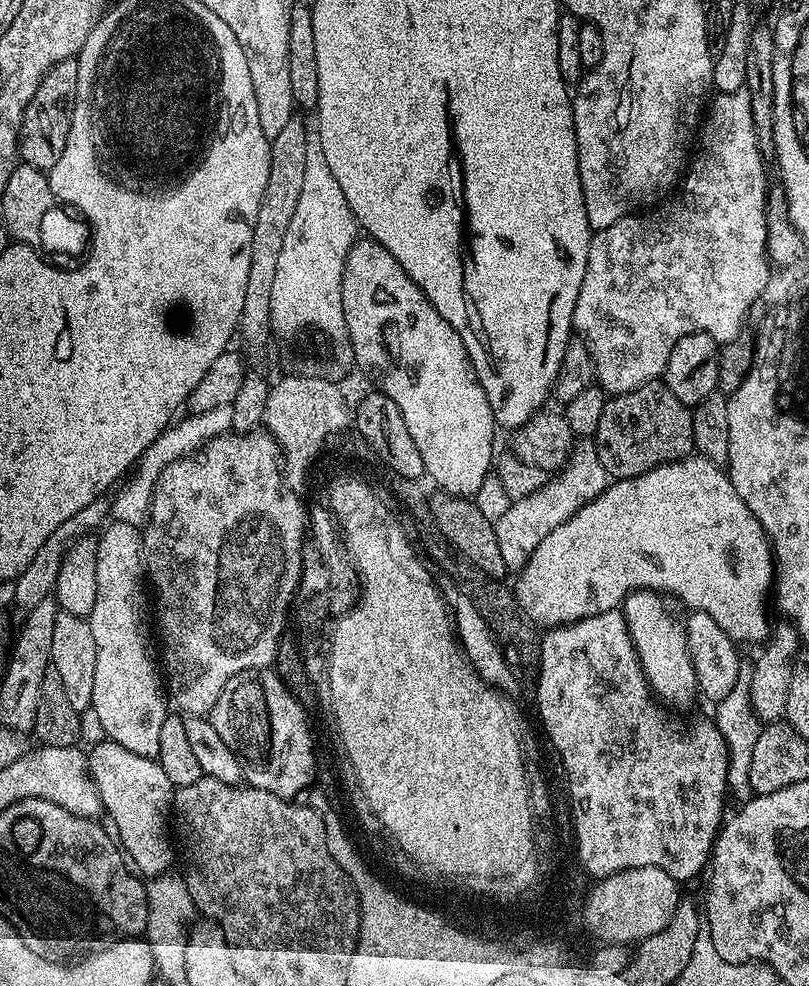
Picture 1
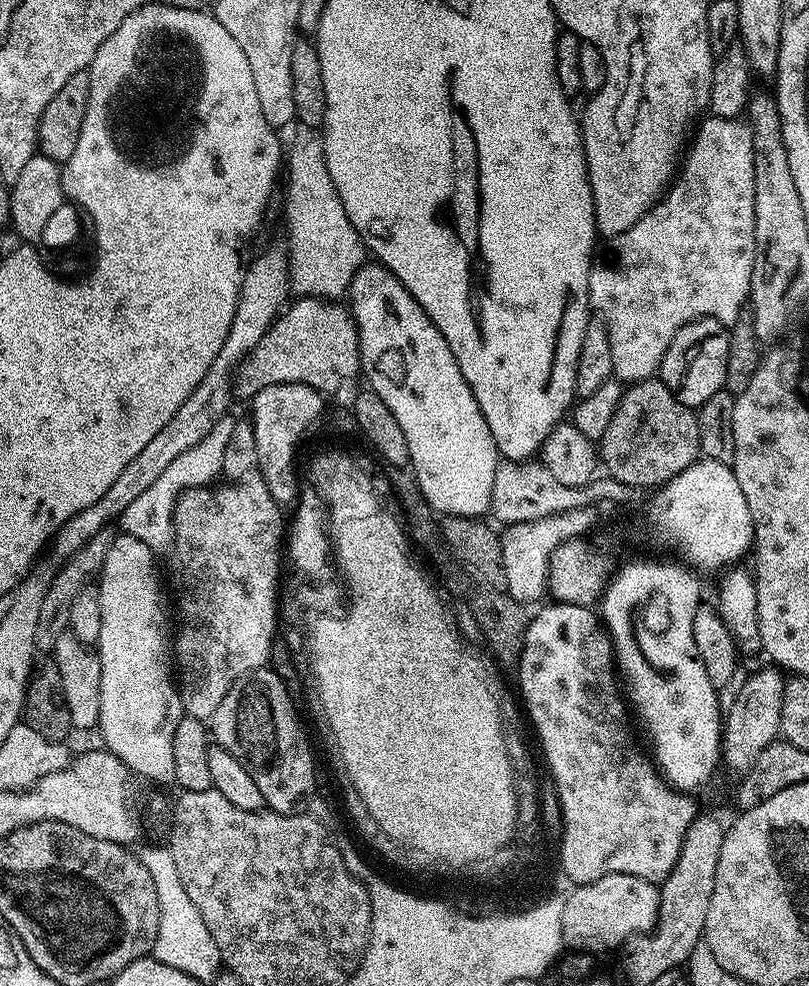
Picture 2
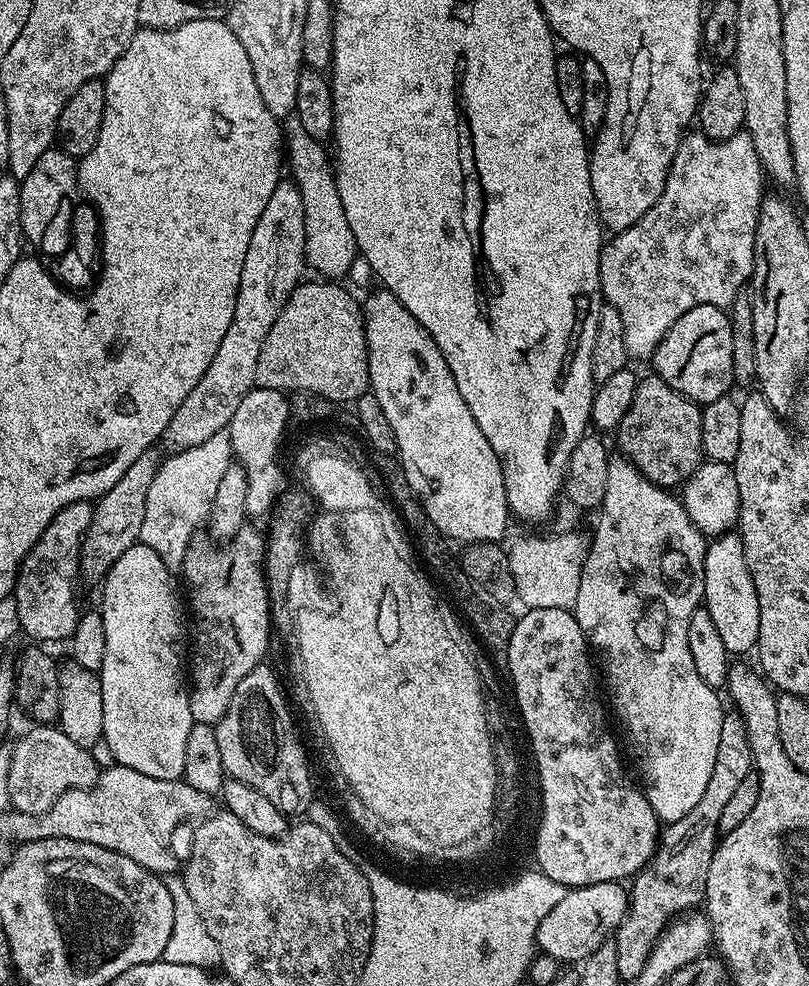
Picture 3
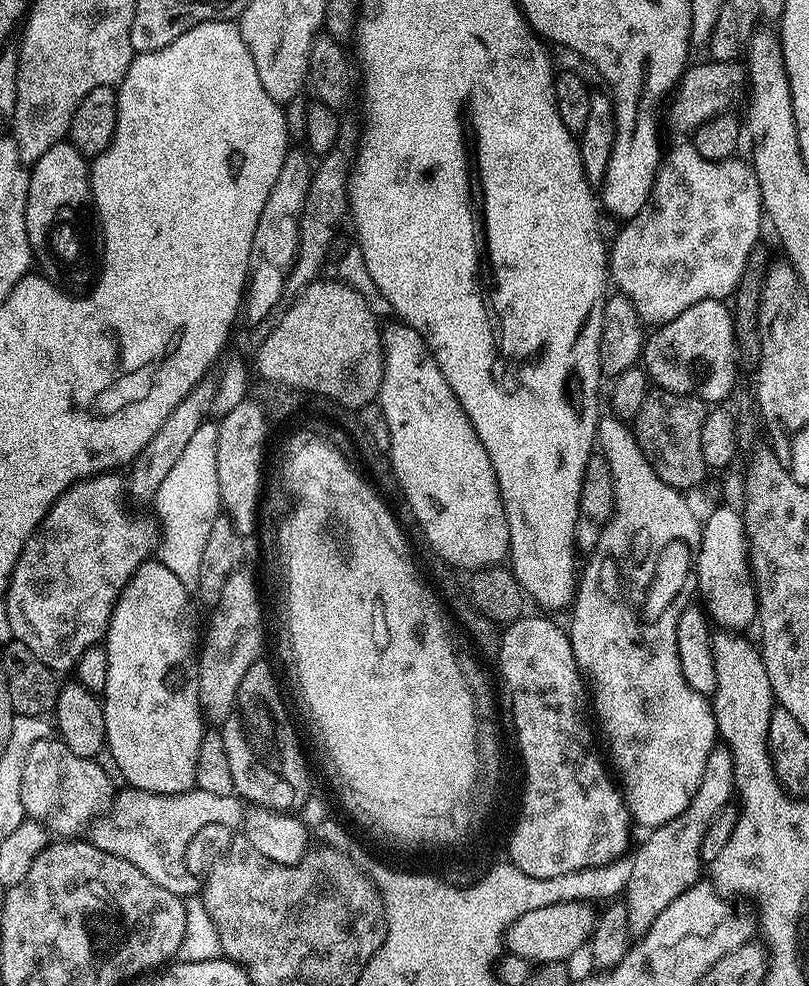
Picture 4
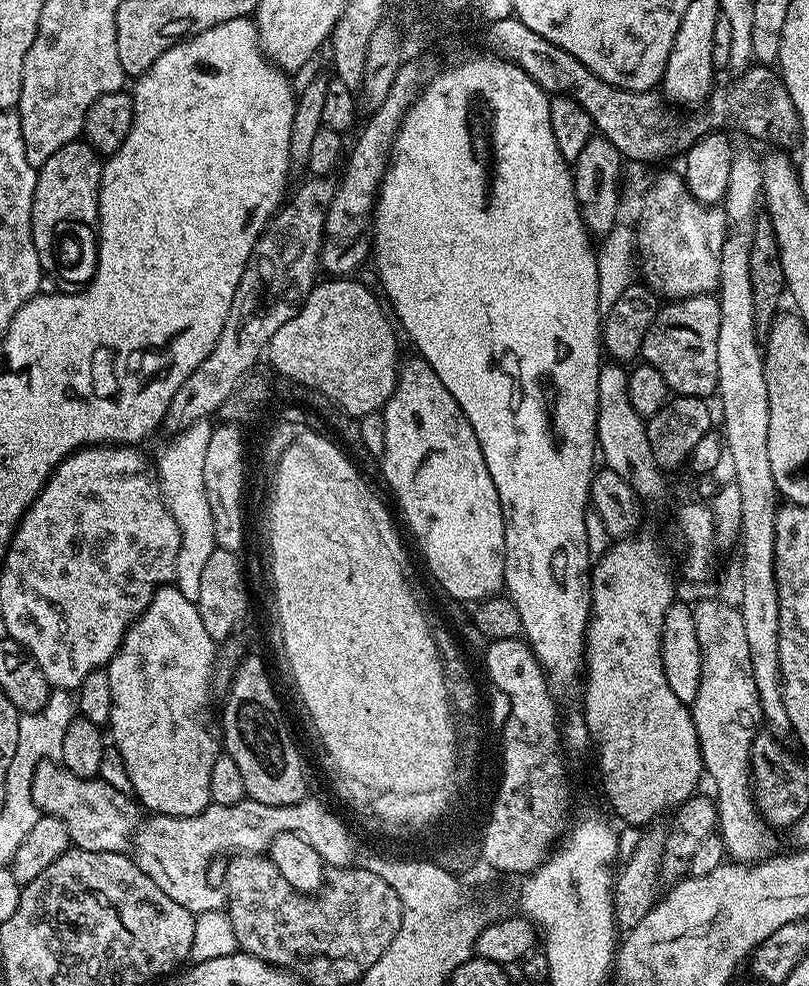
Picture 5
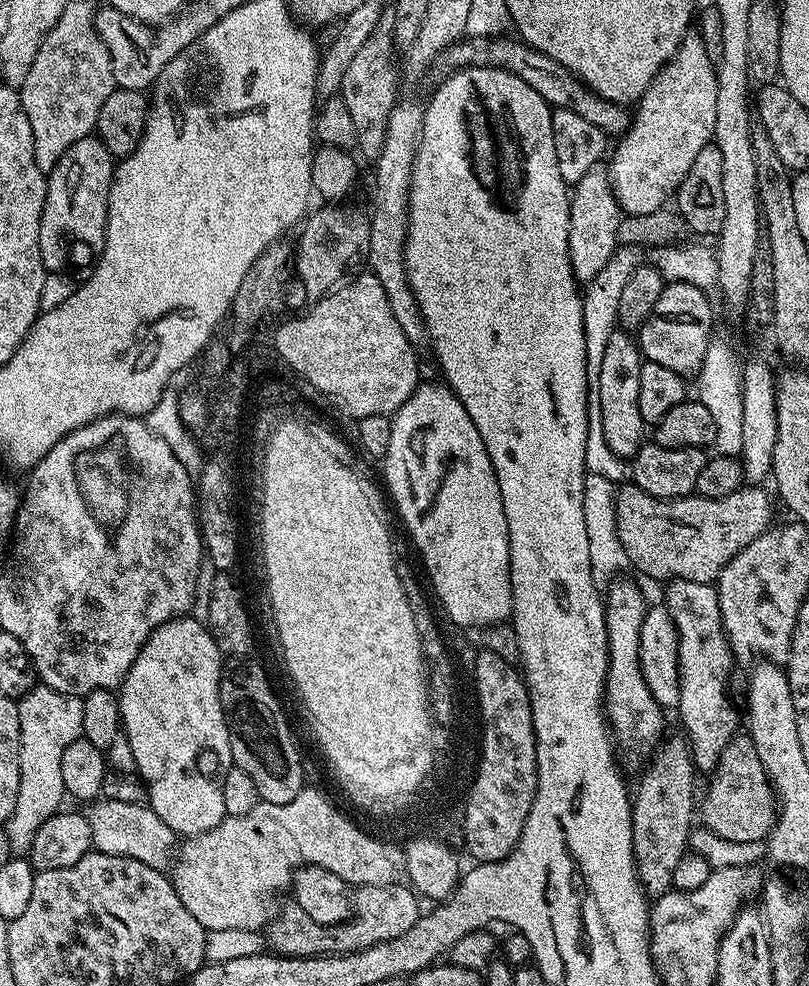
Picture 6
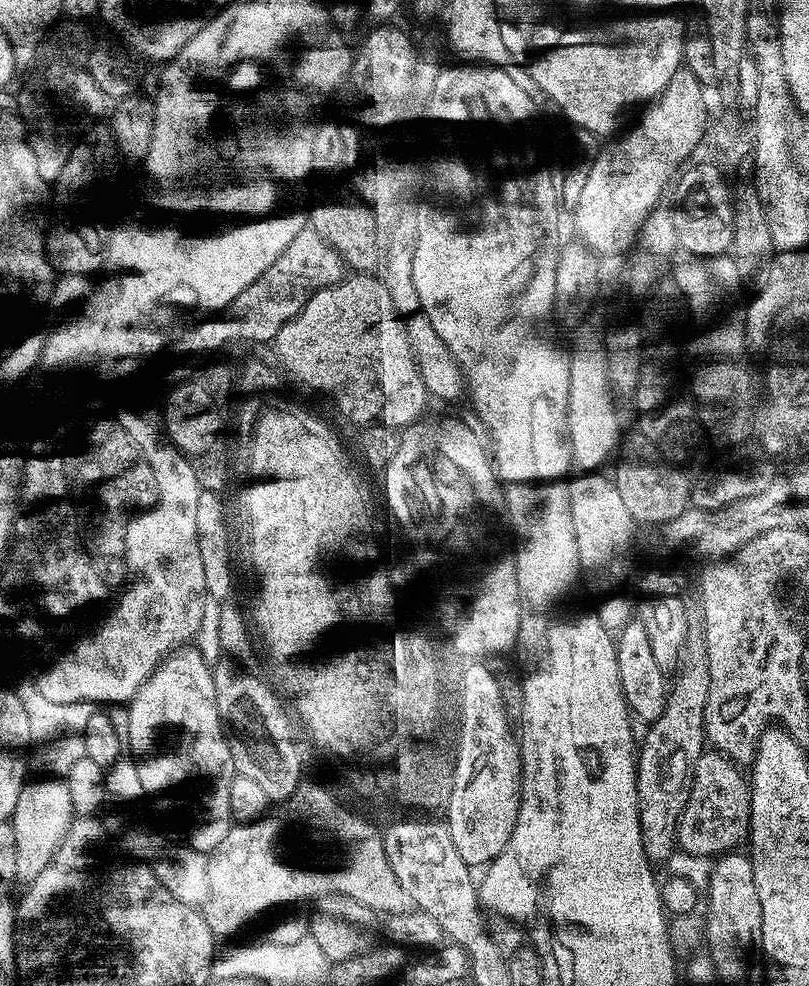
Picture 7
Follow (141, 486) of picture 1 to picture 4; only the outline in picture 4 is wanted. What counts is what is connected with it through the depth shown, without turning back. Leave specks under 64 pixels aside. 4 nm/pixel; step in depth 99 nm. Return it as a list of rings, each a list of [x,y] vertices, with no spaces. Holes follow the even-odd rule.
[[[210,420],[200,424],[173,469],[166,474],[152,503],[161,531],[158,558],[172,574],[177,575],[178,582],[189,594],[199,589],[203,547],[222,510],[217,468],[218,428],[219,425]]]

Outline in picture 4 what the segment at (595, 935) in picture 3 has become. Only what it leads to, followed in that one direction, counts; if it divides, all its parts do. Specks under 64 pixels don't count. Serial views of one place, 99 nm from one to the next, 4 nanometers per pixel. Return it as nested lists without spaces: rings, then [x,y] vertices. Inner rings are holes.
[[[567,900],[565,904],[542,906],[538,910],[530,910],[530,914],[522,914],[522,918],[508,928],[507,951],[530,960],[536,966],[560,960],[571,961],[571,956],[587,945],[596,925],[598,912],[592,908],[595,907],[583,900]]]

